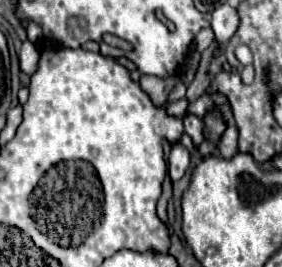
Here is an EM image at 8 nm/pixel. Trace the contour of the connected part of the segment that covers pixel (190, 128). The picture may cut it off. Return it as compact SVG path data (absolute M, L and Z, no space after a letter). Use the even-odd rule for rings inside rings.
M187 114L187 116L183 118L183 122L185 122L185 132L191 136L195 148L199 148L201 142L205 140L205 138L203 138L203 122L201 122L197 116L193 116L193 114Z

